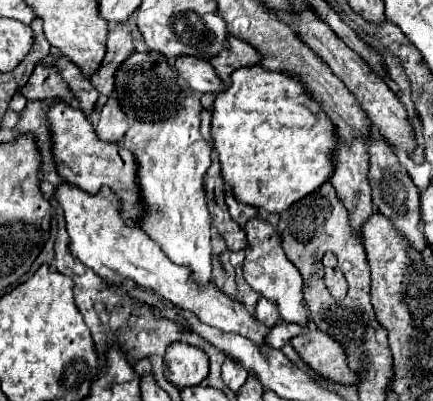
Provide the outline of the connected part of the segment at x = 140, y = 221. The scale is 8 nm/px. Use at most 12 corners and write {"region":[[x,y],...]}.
{"region":[[202,105],[132,123],[136,225],[198,285],[212,283]]}

